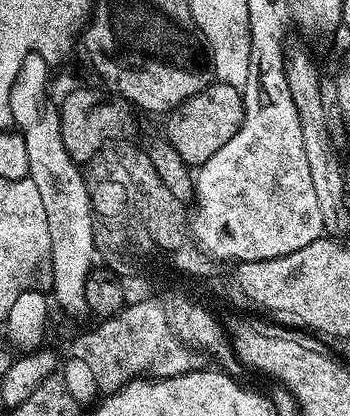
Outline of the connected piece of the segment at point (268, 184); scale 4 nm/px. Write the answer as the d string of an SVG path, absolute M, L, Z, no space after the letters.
M265 21L250 23L250 74L243 90L245 114L235 135L213 157L203 162L195 173L197 218L191 221L195 241L205 253L221 261L240 263L275 259L289 255L313 240L324 230L320 201L311 183L311 169L304 151L300 115L288 89L285 74L287 43L281 37L265 37Z

